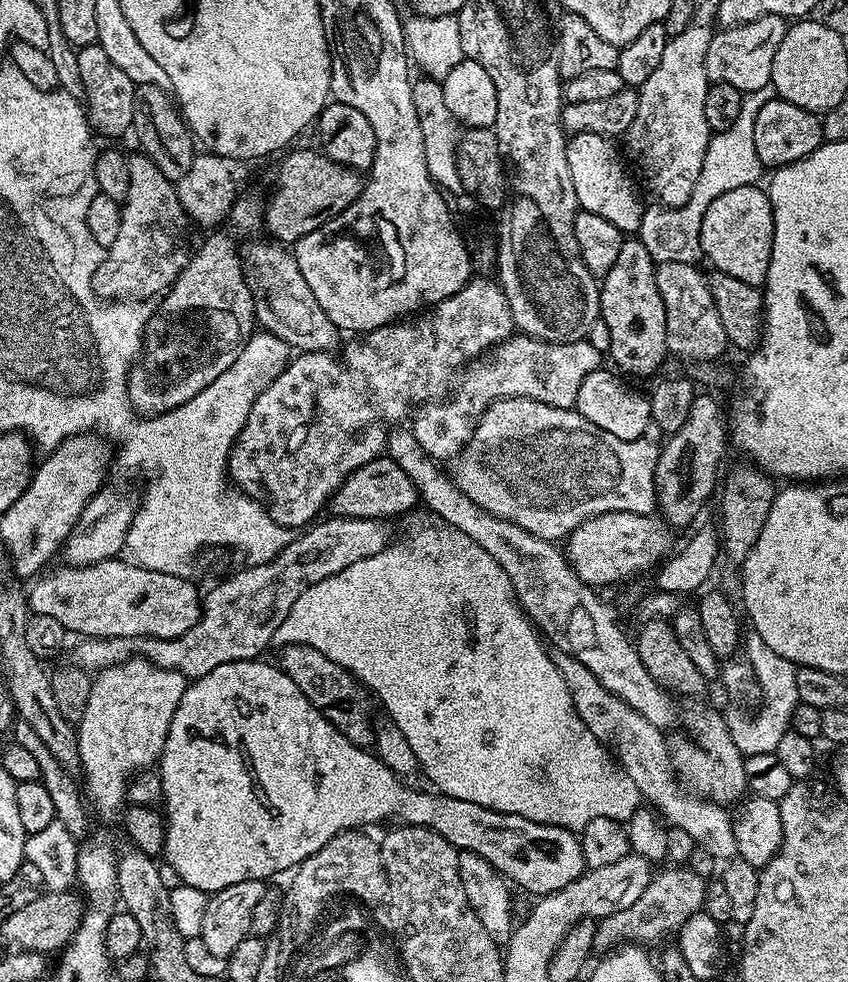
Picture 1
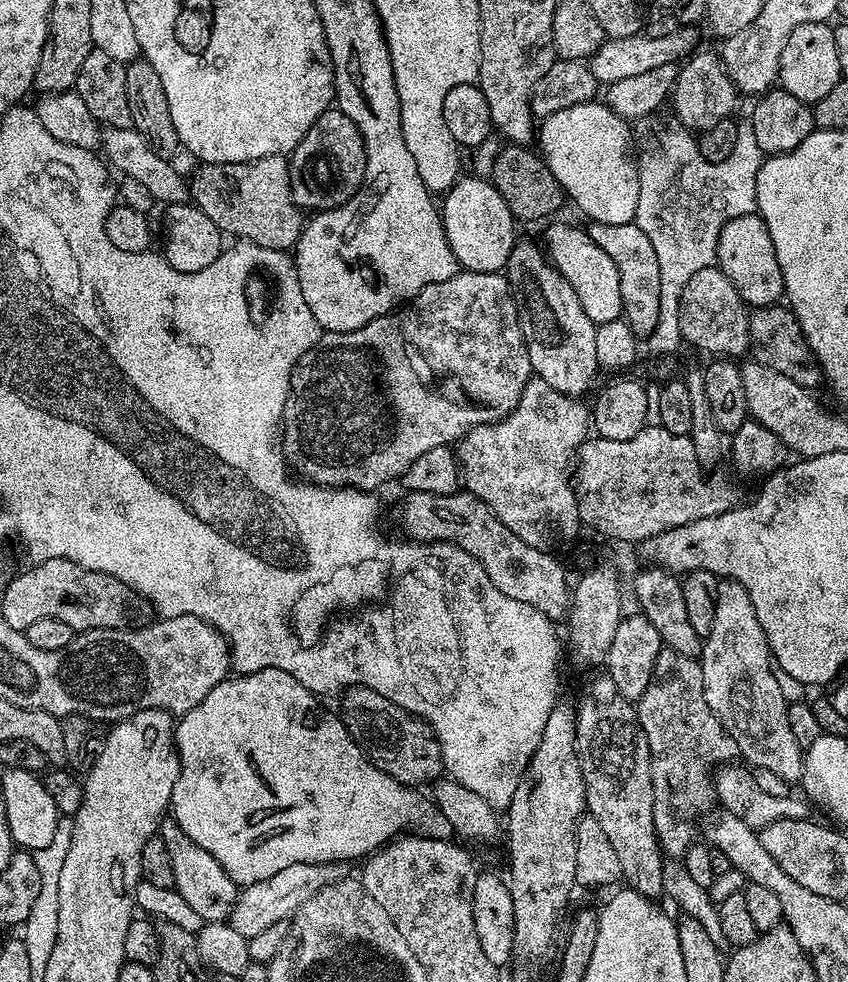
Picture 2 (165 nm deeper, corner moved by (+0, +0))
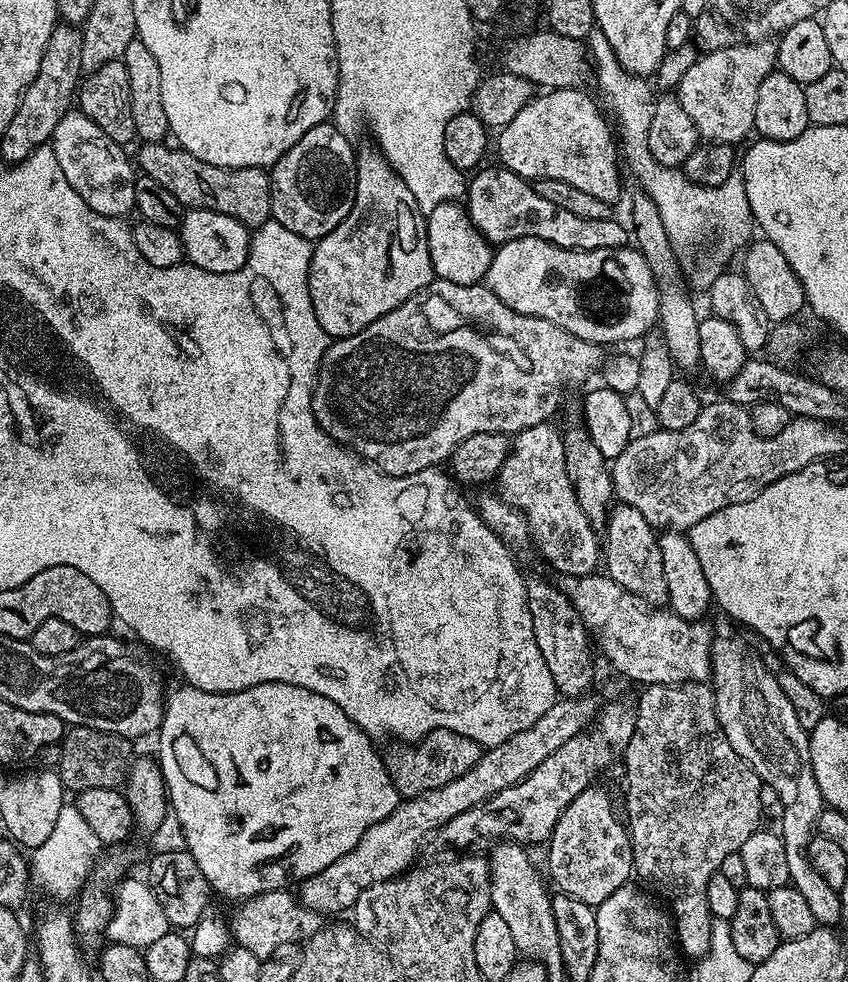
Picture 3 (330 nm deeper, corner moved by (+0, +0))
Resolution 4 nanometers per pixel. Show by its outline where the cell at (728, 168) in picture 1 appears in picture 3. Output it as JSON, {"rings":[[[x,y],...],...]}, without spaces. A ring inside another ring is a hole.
{"rings":[[[600,28],[592,29],[586,44],[594,63],[594,76],[596,72],[597,78],[600,79],[600,92],[616,115],[616,124],[620,127],[618,140],[622,145],[623,155],[625,152],[629,159],[628,166],[636,175],[635,183],[644,189],[646,195],[654,202],[654,206],[658,206],[662,226],[666,226],[666,234],[673,248],[677,253],[684,254],[691,248],[702,247],[703,244],[713,244],[716,247],[716,252],[704,248],[692,256],[691,287],[696,287],[700,294],[707,293],[714,278],[718,278],[727,265],[724,263],[736,251],[737,255],[754,236],[754,221],[750,202],[746,198],[744,177],[733,174],[726,178],[726,182],[722,182],[722,186],[698,186],[690,178],[686,178],[680,168],[667,168],[659,164],[654,154],[650,154],[648,145],[650,118],[654,118],[653,85],[643,77],[630,74],[620,65],[614,50],[610,50],[610,42],[606,42]]]}

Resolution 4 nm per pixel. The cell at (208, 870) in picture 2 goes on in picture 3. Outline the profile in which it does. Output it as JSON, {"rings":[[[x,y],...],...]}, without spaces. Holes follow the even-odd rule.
{"rings":[[[291,891],[263,892],[235,905],[236,913],[230,919],[230,936],[239,947],[250,950],[258,959],[265,960],[279,948],[299,945],[307,941],[322,926],[319,912],[310,910]]]}

